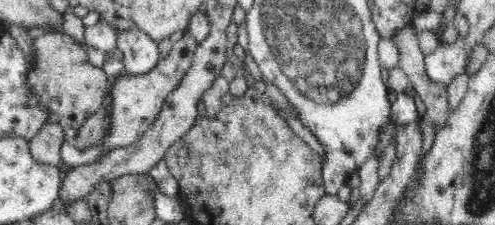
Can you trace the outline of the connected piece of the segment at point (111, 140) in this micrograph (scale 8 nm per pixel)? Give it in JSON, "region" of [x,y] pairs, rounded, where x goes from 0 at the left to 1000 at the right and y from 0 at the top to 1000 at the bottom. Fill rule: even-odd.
{"region":[[[370,142],[352,173],[343,236],[323,262],[303,320],[285,333],[253,324],[236,342],[220,427],[226,444],[222,551],[202,644],[222,671],[259,649],[273,636],[311,551],[339,418],[358,387],[374,320],[384,302],[398,196],[380,142]]]}

